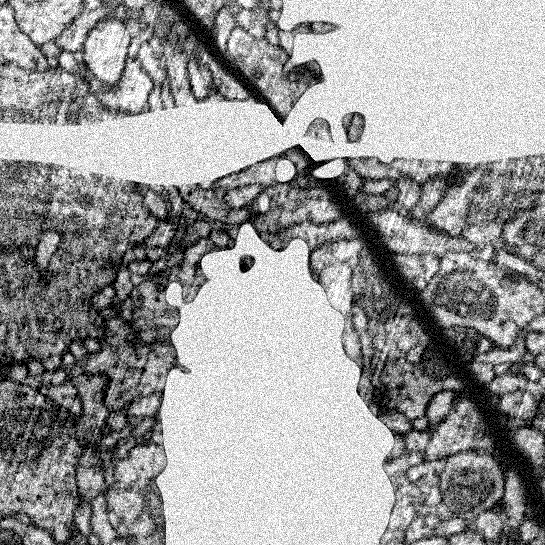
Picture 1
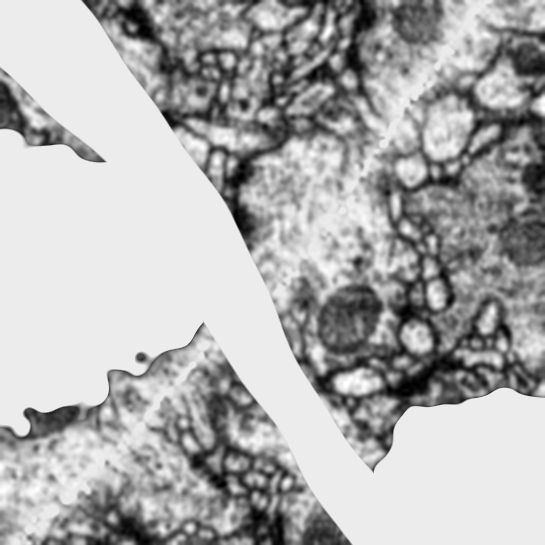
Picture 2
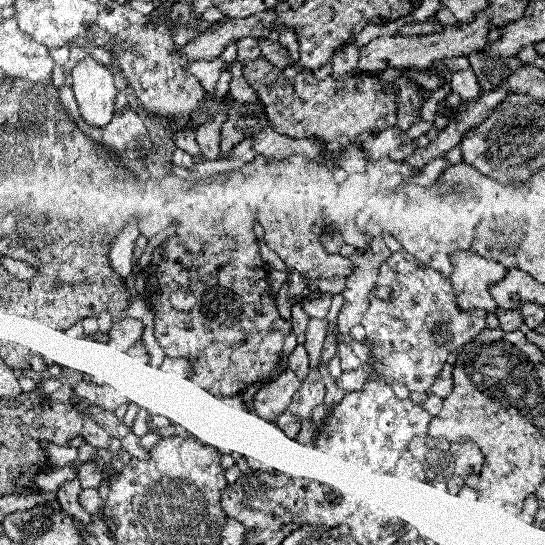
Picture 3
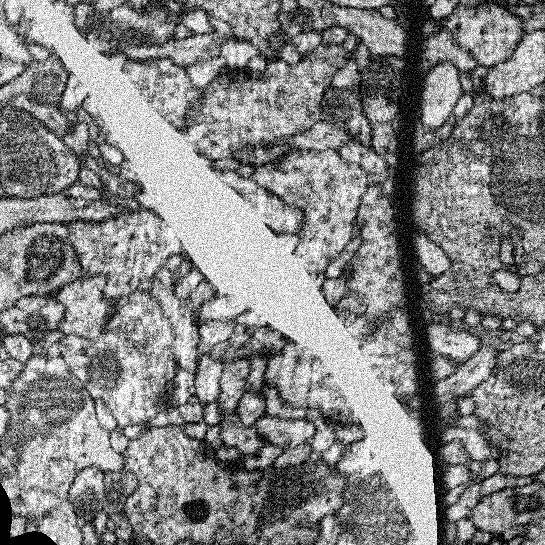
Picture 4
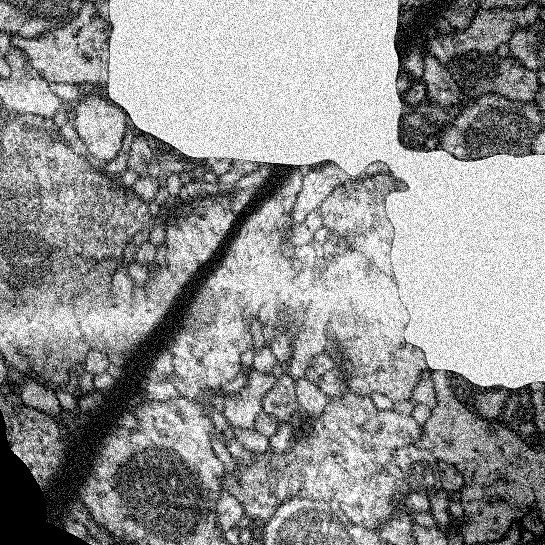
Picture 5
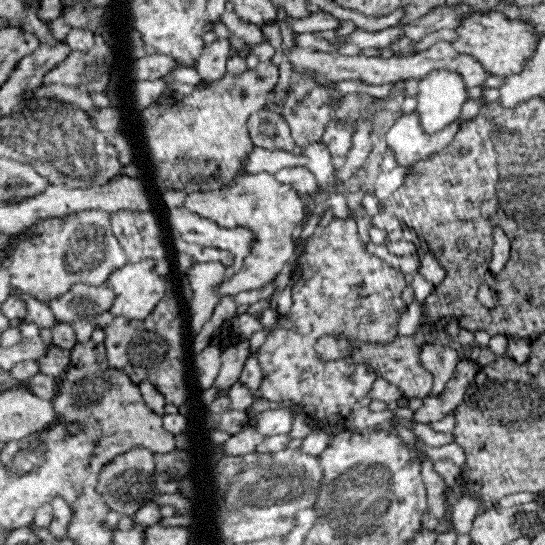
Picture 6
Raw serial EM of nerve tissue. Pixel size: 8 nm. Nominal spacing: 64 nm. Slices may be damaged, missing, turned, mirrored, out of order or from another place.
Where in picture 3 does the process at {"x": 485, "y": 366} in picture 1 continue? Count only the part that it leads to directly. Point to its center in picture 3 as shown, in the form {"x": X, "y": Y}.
{"x": 535, "y": 316}

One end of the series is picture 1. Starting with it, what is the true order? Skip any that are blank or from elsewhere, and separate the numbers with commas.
1, 6, 4, 3, 5, 2

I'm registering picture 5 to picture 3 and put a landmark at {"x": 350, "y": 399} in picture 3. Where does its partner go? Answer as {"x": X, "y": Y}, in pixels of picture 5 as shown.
{"x": 325, "y": 404}

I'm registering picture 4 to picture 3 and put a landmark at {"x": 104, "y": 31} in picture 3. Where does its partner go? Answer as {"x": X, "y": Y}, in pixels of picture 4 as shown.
{"x": 430, "y": 40}

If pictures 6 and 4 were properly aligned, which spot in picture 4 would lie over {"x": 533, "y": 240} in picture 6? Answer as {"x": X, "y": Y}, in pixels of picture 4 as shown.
{"x": 538, "y": 232}

